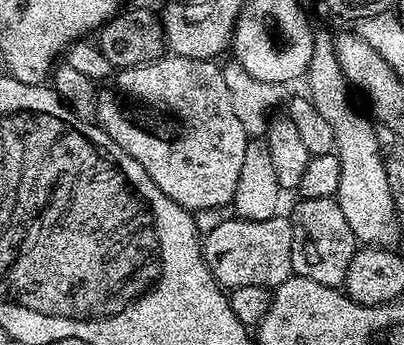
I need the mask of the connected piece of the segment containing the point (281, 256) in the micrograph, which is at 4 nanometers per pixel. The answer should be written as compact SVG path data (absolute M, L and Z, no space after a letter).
M277 214L268 221L248 221L239 218L224 220L213 226L202 240L204 260L208 264L210 274L217 284L231 290L238 286L262 286L275 290L286 278L293 275L290 246L292 245L292 221Z

